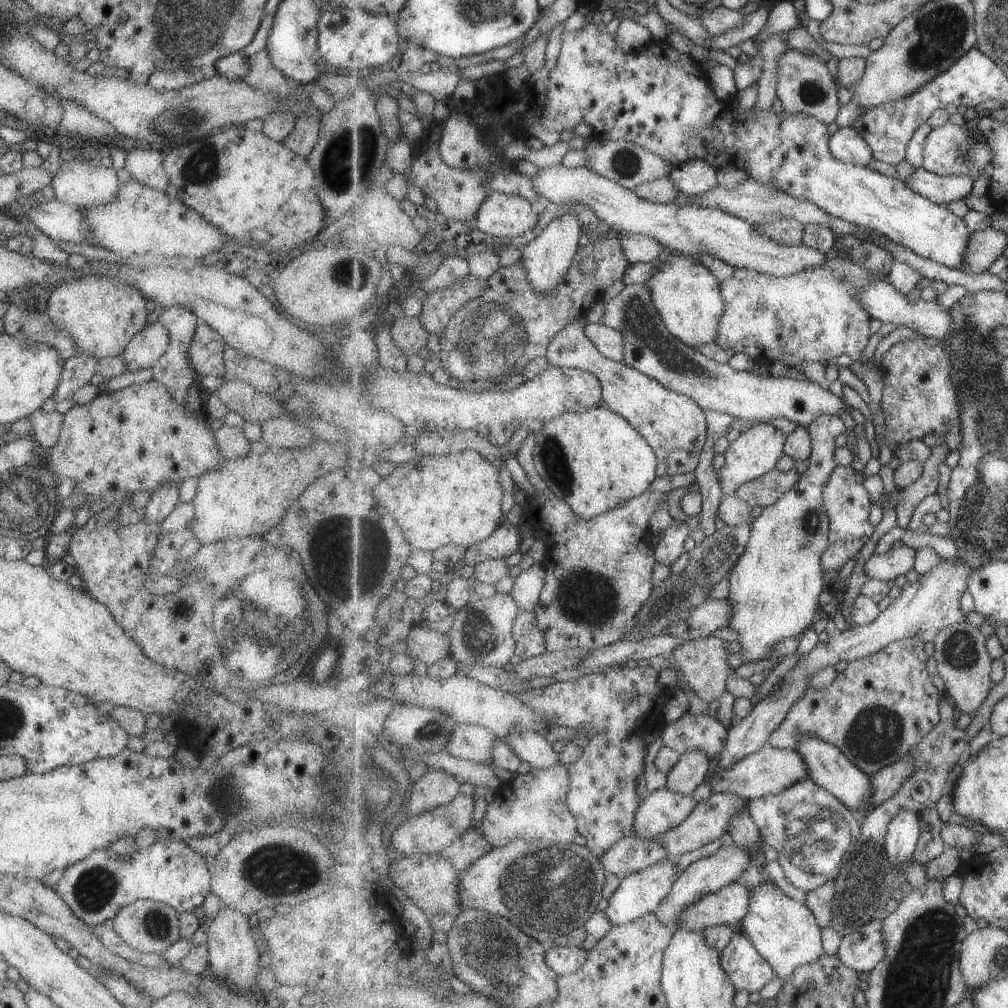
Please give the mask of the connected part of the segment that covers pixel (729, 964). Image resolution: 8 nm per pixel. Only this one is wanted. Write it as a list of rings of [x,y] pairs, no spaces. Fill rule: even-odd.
[[[739,929],[722,955],[723,967],[737,989],[750,994],[766,988],[778,977],[775,966],[758,950],[756,943]]]

